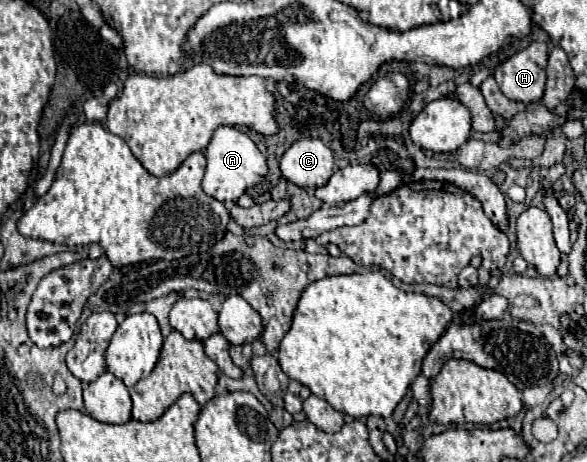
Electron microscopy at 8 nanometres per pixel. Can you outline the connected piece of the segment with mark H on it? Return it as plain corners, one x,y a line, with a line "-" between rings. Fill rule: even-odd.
533,41
523,51
503,61
493,77
501,91
515,101
531,103
539,101
545,91
545,67
547,67
547,45

